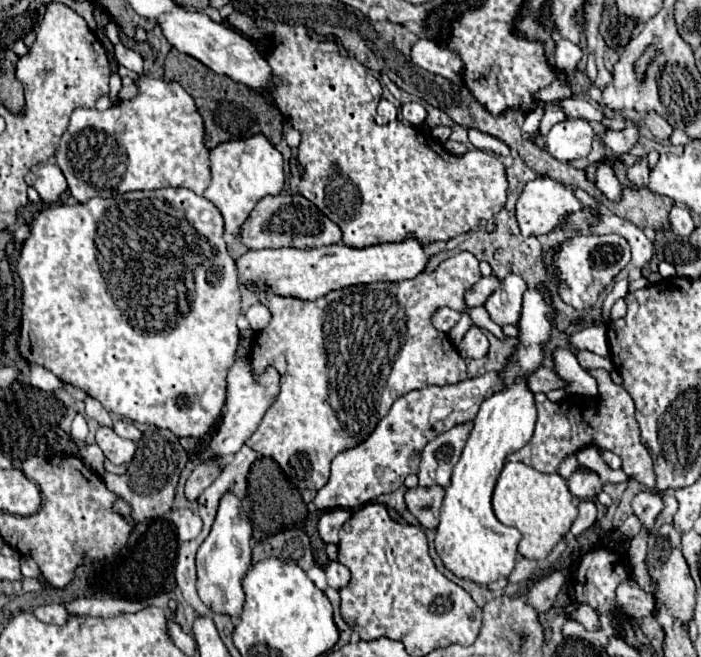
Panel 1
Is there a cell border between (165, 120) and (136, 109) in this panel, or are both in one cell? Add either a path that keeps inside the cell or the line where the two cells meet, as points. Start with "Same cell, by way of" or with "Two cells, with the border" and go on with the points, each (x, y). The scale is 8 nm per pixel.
Same cell, by way of (149, 123)

